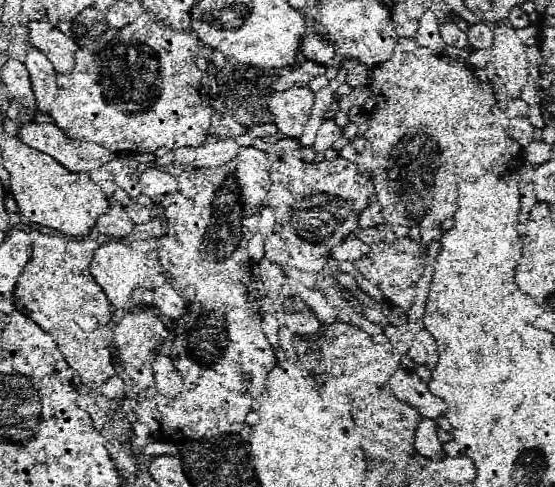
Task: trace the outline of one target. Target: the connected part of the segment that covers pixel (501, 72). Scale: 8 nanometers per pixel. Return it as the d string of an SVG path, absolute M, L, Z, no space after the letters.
M501 24L495 30L495 46L493 46L493 66L495 74L501 78L505 92L511 98L517 98L521 88L529 80L529 64L525 60L527 46L517 38L515 28L509 24Z

